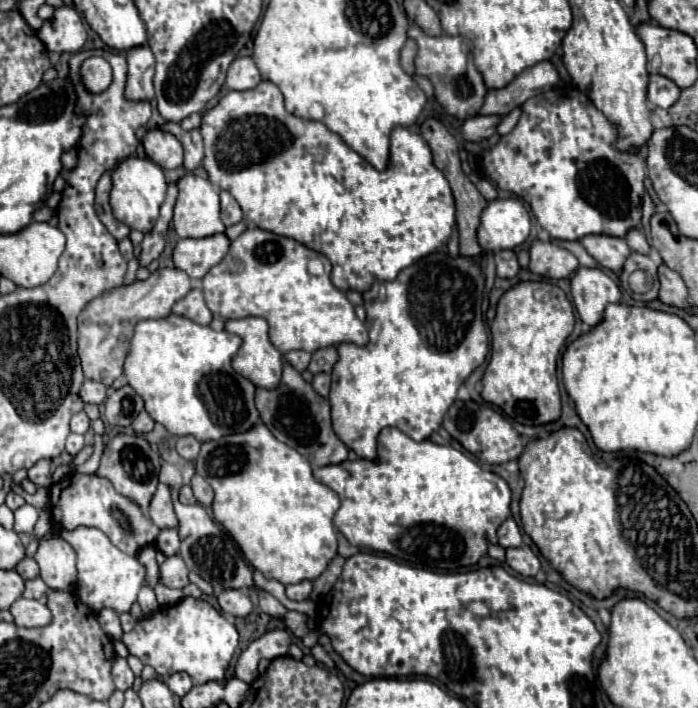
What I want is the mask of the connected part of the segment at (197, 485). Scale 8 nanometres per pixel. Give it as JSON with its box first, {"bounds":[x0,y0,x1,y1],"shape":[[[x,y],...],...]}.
{"bounds":[190,475,214,507],"shape":[[[194,475],[192,483],[190,483],[192,491],[194,491],[194,497],[198,499],[198,503],[202,503],[204,507],[210,507],[212,505],[212,499],[214,499],[214,491],[212,487],[200,477],[200,475]]]}

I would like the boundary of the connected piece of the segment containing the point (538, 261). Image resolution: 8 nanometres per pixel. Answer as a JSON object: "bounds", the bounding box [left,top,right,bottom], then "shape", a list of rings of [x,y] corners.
{"bounds":[530,241,578,279],"shape":[[[534,241],[530,247],[530,271],[544,279],[566,279],[578,271],[578,259],[552,243]]]}

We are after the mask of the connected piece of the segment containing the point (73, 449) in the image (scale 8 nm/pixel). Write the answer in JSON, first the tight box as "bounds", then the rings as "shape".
{"bounds":[66,433,84,457],"shape":[[[70,433],[68,441],[66,441],[66,451],[74,457],[82,447],[84,447],[84,437],[78,433]]]}

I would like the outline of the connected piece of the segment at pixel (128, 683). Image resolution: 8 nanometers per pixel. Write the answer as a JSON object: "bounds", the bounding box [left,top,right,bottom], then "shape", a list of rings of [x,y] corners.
{"bounds":[112,657,134,691],"shape":[[[116,657],[116,659],[114,659],[114,665],[112,665],[112,677],[114,677],[116,689],[120,689],[120,691],[132,689],[134,673],[132,673],[132,669],[128,667],[126,659],[122,659],[122,657]]]}

